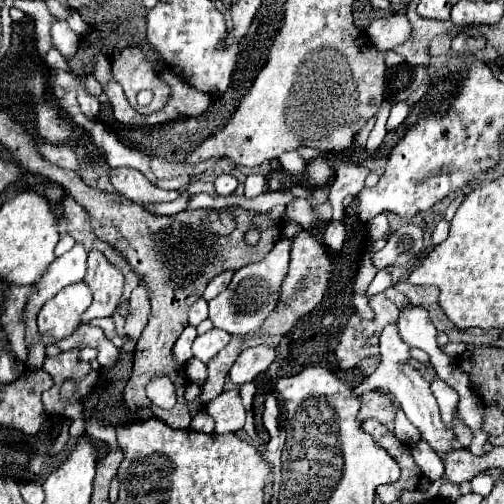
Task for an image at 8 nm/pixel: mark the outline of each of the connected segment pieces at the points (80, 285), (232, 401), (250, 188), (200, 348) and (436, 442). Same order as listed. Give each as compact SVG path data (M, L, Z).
M77 282L59 290L47 300L37 316L39 330L53 340L63 340L81 324L81 314L91 304L91 290L85 282Z
M237 390L221 392L211 404L205 406L205 412L215 422L215 434L237 432L245 424L245 410L241 406L241 398Z
M249 174L245 180L245 196L255 198L259 194L267 192L267 180L261 174Z
M213 328L213 330L209 330L209 332L205 332L205 334L195 338L195 342L193 342L193 356L199 358L201 362L209 362L221 348L227 346L229 338L231 336L225 330Z
M387 324L381 332L379 338L379 348L381 348L381 364L377 366L377 370L371 374L361 386L357 383L353 386L353 392L360 396L366 391L383 388L385 392L389 392L395 402L401 406L401 410L407 414L407 418L411 420L411 424L415 424L423 436L423 440L427 440L431 444L431 448L437 454L443 454L443 450L453 448L451 446L451 434L445 430L441 418L439 418L439 408L437 408L437 400L429 390L429 382L421 376L421 372L409 364L411 360L411 346L401 338L399 334L399 324Z

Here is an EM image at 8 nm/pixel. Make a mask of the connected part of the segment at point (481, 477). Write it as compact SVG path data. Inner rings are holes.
M479 472L479 474L473 476L473 480L469 480L473 492L475 492L475 494L481 494L481 496L487 496L487 494L491 492L493 482L495 482L495 480L493 480L487 472Z

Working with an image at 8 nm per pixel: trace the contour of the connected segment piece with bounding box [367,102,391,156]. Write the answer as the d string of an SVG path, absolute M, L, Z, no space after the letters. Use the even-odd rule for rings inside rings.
M383 102L381 112L379 112L379 116L377 116L377 122L375 122L375 126L373 126L371 134L369 134L369 140L367 140L367 152L369 152L369 156L375 156L377 148L381 146L381 142L383 142L383 138L385 138L385 134L387 134L385 122L387 122L387 116L389 116L389 108L391 108L389 102Z

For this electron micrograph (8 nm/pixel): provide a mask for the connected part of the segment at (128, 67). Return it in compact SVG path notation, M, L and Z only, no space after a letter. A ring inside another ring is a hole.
M127 48L119 50L111 58L111 70L119 86L123 88L129 104L139 112L139 114L151 114L159 108L165 106L169 98L167 84L155 74L153 66L147 62L145 54L141 48ZM139 90L151 90L153 92L153 102L149 106L139 106L135 96Z

